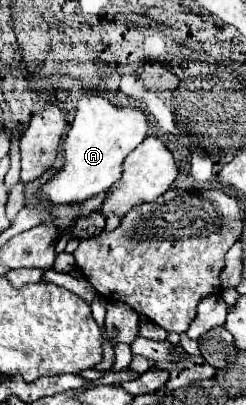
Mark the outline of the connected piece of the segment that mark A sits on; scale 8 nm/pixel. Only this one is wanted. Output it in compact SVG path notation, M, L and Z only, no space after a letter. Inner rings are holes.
M84 95L78 101L72 127L62 143L66 165L46 185L42 185L40 193L44 201L50 205L70 205L76 201L82 203L88 197L110 189L112 183L122 177L122 161L146 139L148 129L148 117L142 109L116 105L106 95ZM100 123L104 123L104 127Z

